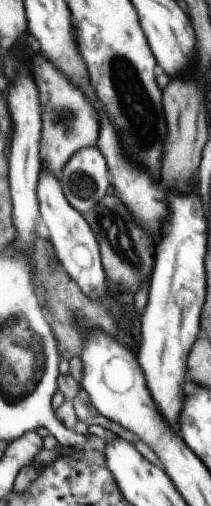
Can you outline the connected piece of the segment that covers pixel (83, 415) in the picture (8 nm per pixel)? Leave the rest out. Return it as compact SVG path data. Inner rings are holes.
M81 389L77 397L72 402L76 416L79 420L84 421L88 426L91 424L101 425L101 427L110 429L119 438L126 439L132 444L139 441L138 437L133 432L130 432L130 429L107 419L104 415L101 415L96 410L96 407L91 403L90 397L85 390Z

